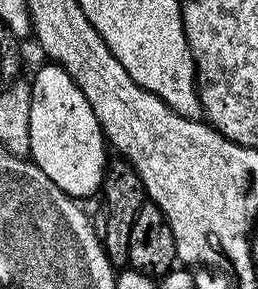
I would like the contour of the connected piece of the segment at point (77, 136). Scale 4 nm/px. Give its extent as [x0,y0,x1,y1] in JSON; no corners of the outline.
[28,62,107,198]

